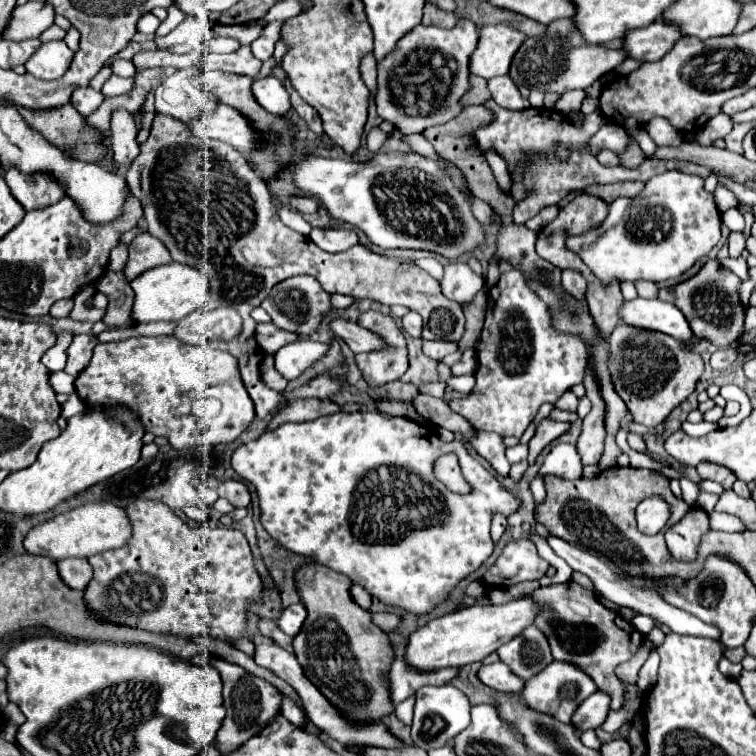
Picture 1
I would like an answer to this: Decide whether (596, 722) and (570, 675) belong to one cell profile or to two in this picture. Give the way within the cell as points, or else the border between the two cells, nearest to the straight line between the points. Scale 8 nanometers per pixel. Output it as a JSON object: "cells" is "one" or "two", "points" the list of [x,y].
{"cells":"two","points":[[571,723],[572,716],[580,707],[580,704],[583,704],[584,700],[587,700],[599,689]]}

